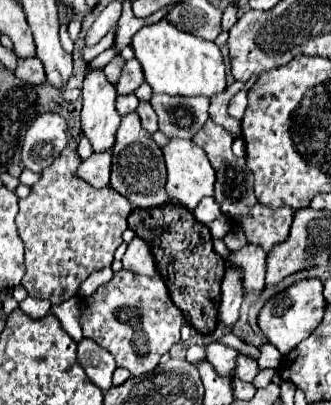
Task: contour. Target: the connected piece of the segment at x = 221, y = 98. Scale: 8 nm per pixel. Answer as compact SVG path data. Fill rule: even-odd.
M242 82L230 84L222 94L210 98L210 110L208 110L208 112L210 112L210 118L212 118L216 124L220 124L222 128L226 128L234 138L238 138L238 134L240 134L240 122L234 120L234 118L228 114L228 100L232 100L234 94L238 94L242 88L244 88Z

